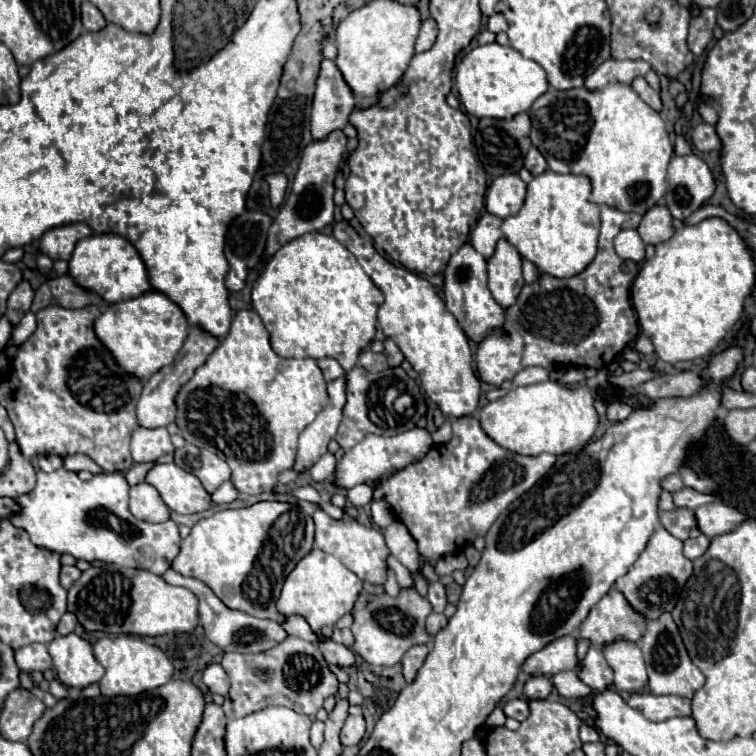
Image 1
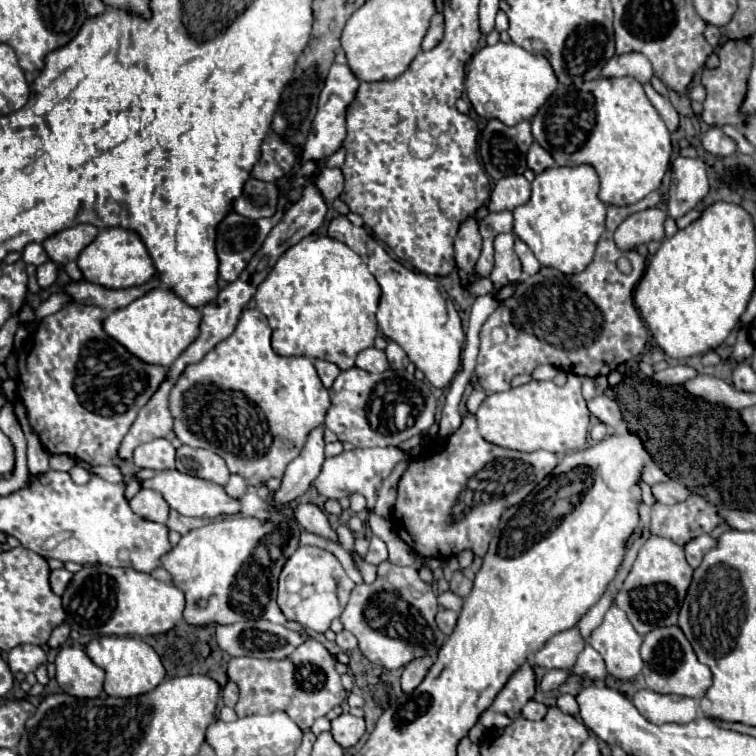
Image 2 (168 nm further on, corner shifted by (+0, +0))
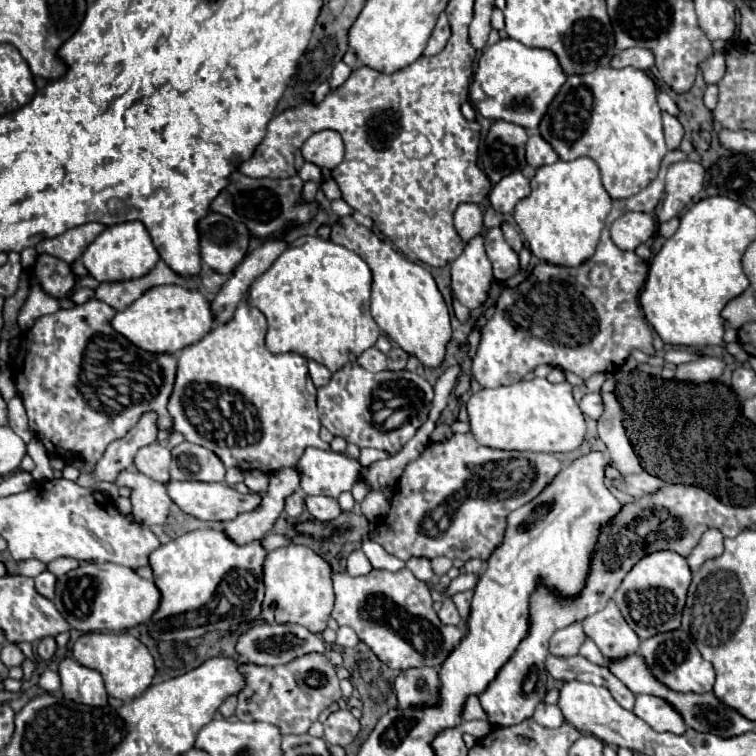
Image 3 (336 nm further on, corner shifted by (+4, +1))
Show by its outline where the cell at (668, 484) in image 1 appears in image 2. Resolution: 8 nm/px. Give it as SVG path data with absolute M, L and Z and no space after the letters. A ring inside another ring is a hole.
M646 464L644 470L642 470L642 474L640 474L640 478L642 478L646 484L658 484L658 482L670 480L656 464Z

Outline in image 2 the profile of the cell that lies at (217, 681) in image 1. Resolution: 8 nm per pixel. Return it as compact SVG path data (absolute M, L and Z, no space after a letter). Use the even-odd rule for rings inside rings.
M226 682L226 686L222 688L222 702L224 706L234 708L238 702L238 686L234 682Z

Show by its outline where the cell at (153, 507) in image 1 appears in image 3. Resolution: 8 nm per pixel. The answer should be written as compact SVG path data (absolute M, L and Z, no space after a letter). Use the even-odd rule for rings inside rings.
M122 471L116 477L116 485L132 489L130 501L132 501L132 515L136 517L136 521L144 525L162 525L166 521L172 501L162 483L142 473Z

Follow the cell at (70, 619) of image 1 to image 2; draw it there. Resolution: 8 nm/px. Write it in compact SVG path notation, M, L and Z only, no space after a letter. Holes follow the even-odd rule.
M64 622L58 628L54 628L54 632L52 632L50 640L48 640L48 646L50 648L60 648L60 646L64 646L68 642L68 636L70 636L70 626L68 626L68 622Z

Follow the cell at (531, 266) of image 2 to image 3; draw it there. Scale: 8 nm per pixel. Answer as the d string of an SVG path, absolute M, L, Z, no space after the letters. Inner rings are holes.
M504 225L504 227L502 227L502 231L504 231L504 237L506 237L508 245L510 245L516 253L520 253L520 249L522 249L522 239L520 239L518 231L516 231L514 227L508 227L508 225Z

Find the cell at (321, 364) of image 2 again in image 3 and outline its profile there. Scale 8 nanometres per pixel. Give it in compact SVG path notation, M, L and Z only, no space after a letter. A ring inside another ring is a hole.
M310 361L310 377L312 377L312 381L314 381L316 387L324 387L330 381L332 373L324 365L320 365L316 361Z

